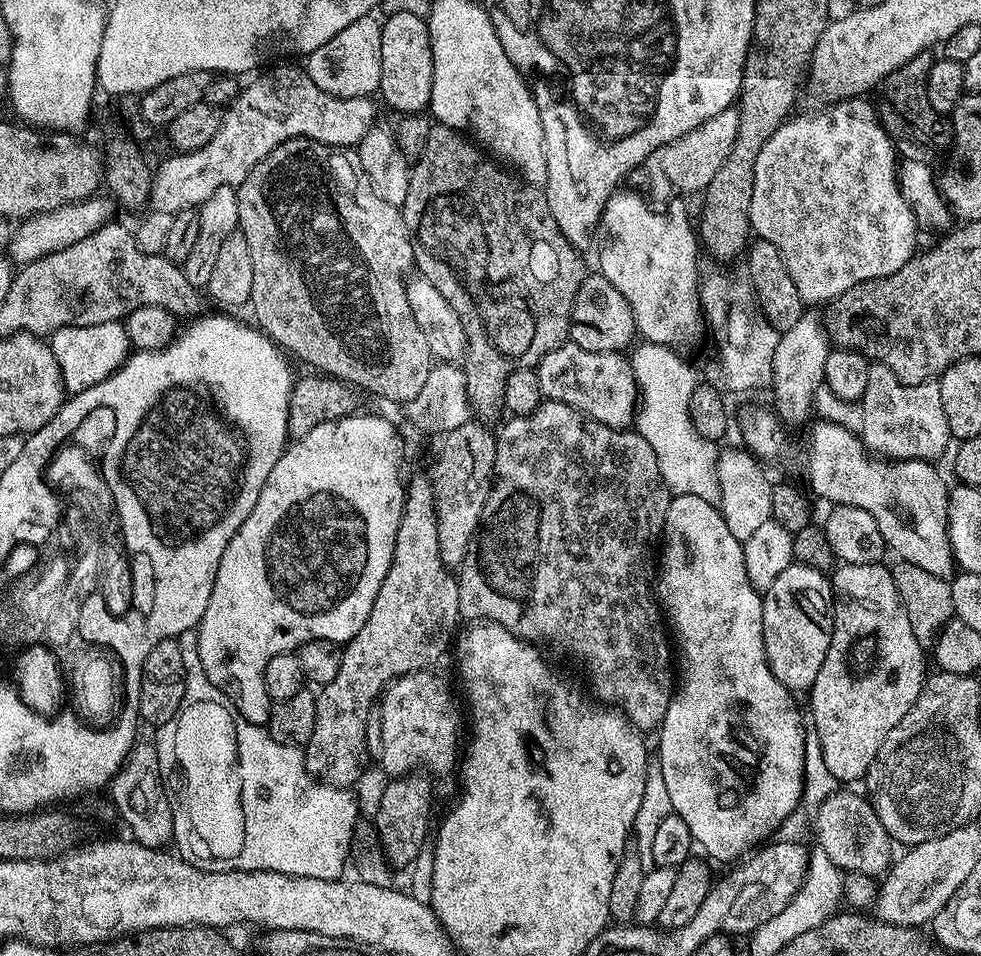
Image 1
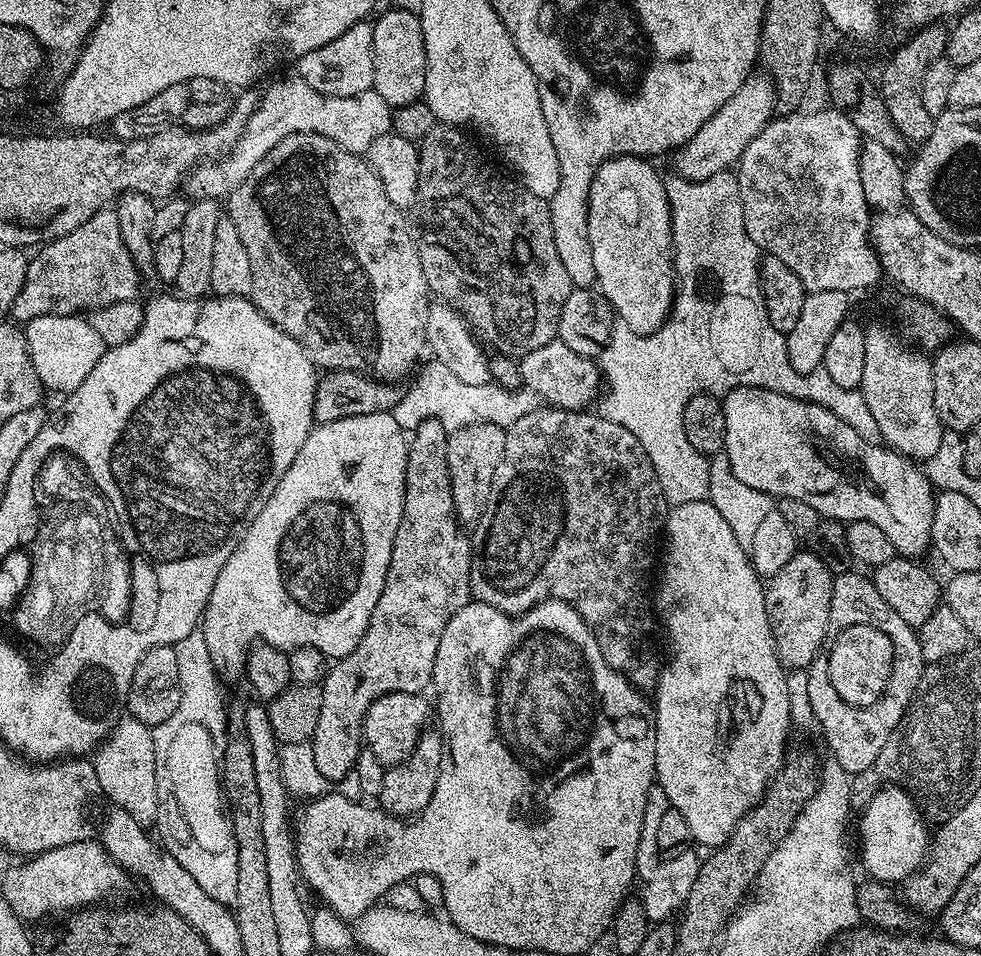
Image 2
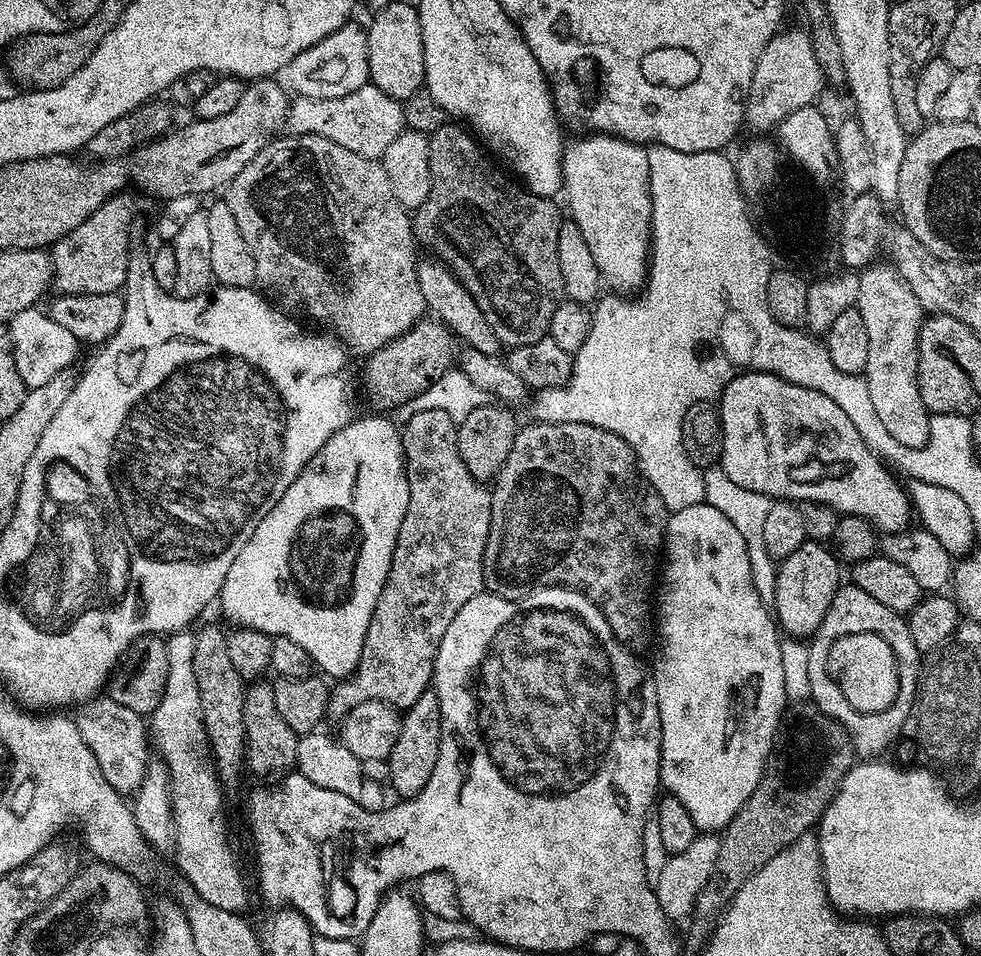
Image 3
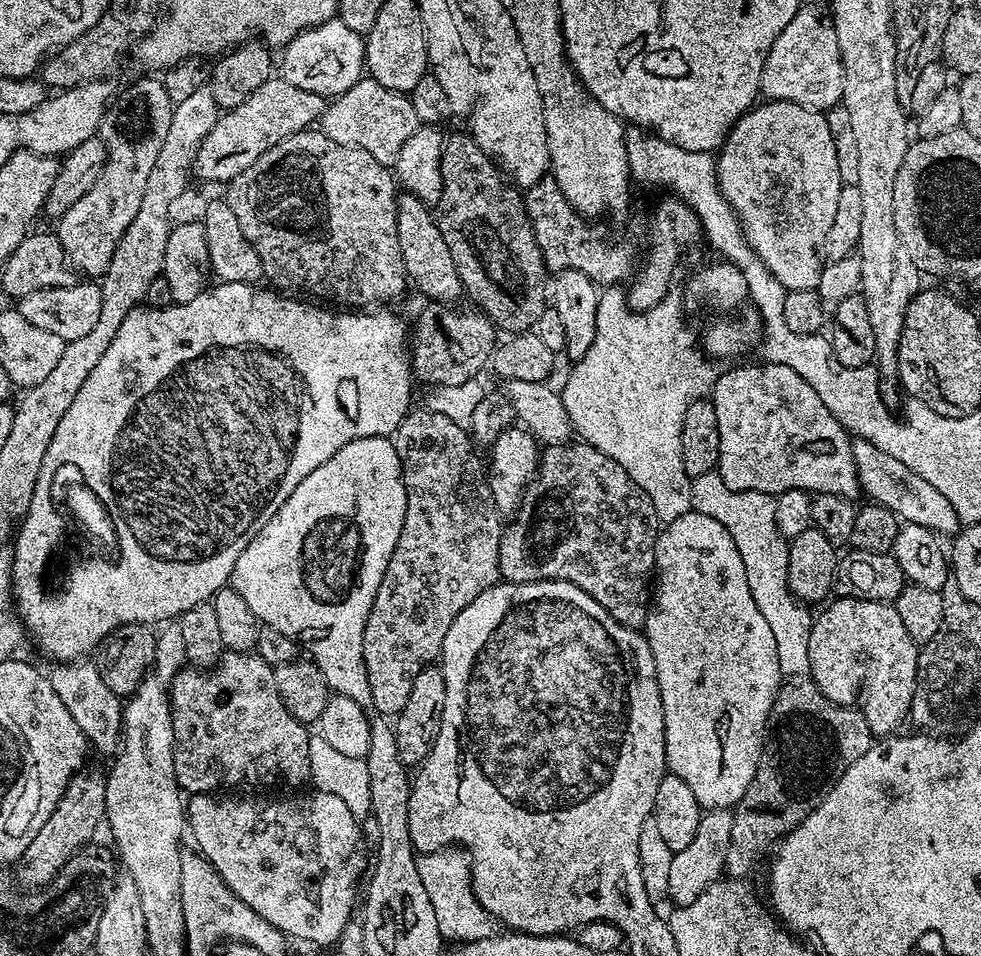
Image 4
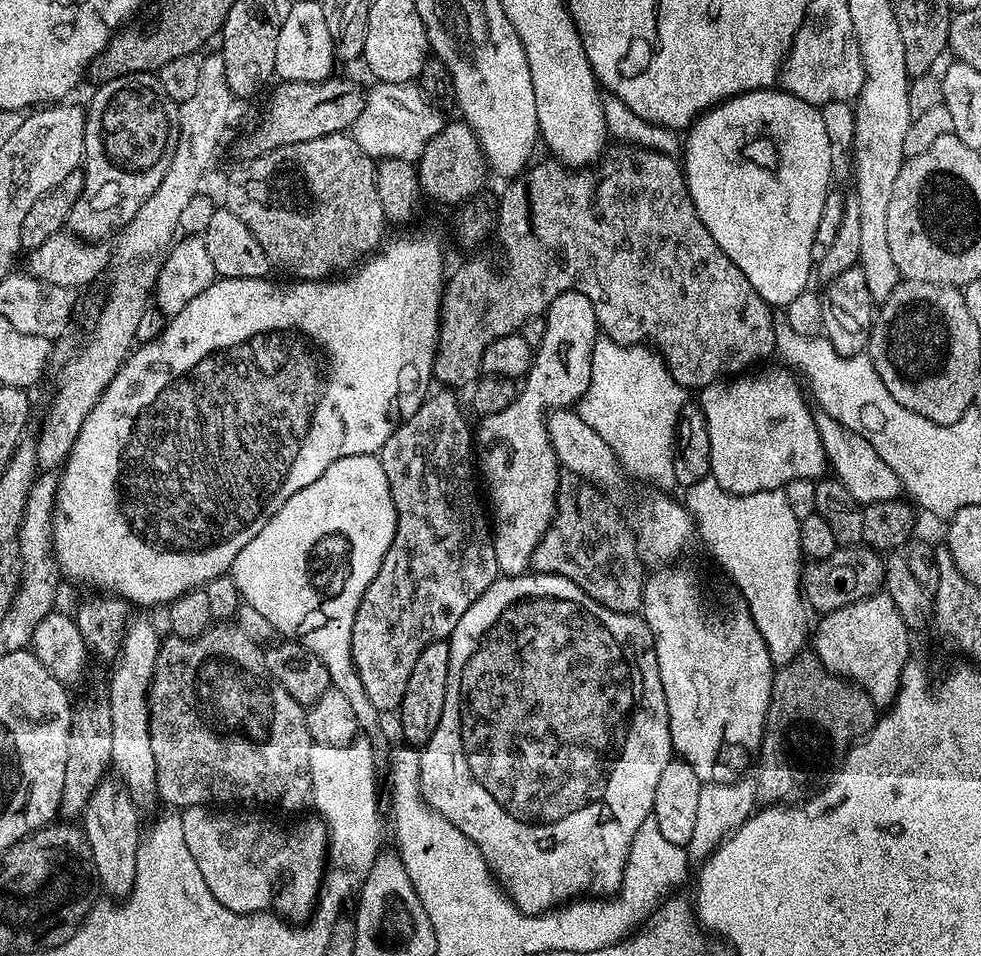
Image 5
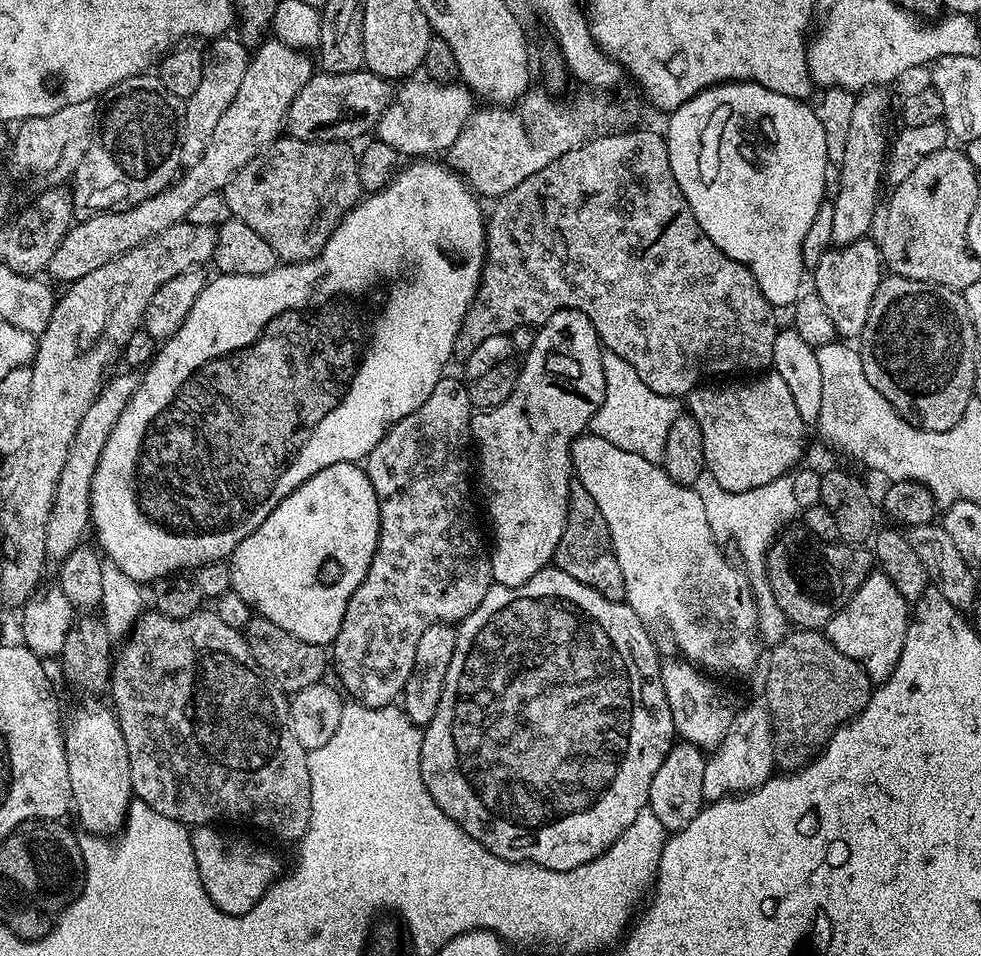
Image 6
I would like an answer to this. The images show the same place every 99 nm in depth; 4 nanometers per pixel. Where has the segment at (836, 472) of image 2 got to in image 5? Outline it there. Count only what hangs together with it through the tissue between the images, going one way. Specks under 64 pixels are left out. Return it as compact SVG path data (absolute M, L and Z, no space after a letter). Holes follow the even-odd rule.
M779 367L716 380L713 384L699 389L698 403L706 414L707 429L710 430L710 474L716 479L718 486L722 486L722 490L739 496L758 494L775 488L782 490L798 478L819 481L829 471L822 438L818 438L818 426L814 426L813 409L808 408L807 402L804 401L805 389L787 367Z

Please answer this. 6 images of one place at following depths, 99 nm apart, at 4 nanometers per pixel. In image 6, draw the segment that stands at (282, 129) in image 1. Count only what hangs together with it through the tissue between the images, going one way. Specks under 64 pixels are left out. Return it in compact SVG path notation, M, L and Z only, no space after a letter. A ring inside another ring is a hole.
M427 78L416 79L405 79L395 89L390 106L382 114L374 132L379 140L386 142L386 146L394 146L401 157L432 158L447 153L454 144L454 138L462 134L462 126L472 118L474 94L460 82L435 84Z

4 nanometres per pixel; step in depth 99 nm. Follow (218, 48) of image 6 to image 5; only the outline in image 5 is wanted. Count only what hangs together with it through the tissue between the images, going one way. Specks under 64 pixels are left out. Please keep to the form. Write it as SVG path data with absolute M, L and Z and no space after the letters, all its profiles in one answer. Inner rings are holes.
M205 55L196 93L180 105L178 142L172 152L166 178L158 182L158 190L154 190L154 194L150 194L150 198L142 202L138 214L130 218L128 225L119 229L115 237L116 245L113 243L110 248L112 281L108 284L108 297L100 308L96 329L85 342L84 349L60 372L56 397L44 416L40 441L35 441L34 444L41 469L59 469L68 459L68 452L76 441L86 414L90 414L90 410L104 393L104 388L110 384L114 374L118 374L118 370L133 351L137 343L136 331L144 320L144 311L150 308L150 297L160 273L161 256L167 253L174 237L180 232L180 219L186 202L201 195L200 183L220 148L220 139L223 138L224 131L228 128L228 119L232 116L232 103L234 97L230 82L226 82L223 55Z

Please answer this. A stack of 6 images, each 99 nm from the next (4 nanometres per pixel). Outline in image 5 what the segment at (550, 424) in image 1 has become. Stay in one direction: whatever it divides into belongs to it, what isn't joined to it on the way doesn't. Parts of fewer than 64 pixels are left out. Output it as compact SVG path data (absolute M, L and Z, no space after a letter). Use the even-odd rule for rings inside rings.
M564 478L556 495L556 516L532 555L533 573L561 576L578 586L594 602L615 612L641 611L646 565L631 523L607 500L603 491L579 478Z

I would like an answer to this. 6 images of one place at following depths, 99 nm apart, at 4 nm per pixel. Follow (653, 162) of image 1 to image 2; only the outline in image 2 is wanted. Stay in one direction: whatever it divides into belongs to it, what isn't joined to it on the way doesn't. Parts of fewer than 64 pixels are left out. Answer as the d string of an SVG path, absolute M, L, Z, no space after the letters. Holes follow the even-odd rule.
M753 74L738 86L734 98L726 102L712 117L710 122L694 134L683 144L675 149L676 156L675 175L684 176L687 180L705 180L719 172L727 172L740 163L740 155L758 138L758 134L777 115L776 110L776 85L772 77L767 74ZM760 75L760 76L759 76Z

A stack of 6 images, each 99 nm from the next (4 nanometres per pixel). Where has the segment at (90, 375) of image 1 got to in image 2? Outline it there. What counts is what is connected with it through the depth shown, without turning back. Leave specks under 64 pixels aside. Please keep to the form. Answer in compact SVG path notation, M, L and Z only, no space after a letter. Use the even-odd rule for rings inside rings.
M83 315L74 316L39 316L27 321L22 331L28 343L28 353L34 362L34 370L41 384L49 393L67 394L78 390L86 382L86 374L98 366L104 357L106 346L94 330L91 319Z

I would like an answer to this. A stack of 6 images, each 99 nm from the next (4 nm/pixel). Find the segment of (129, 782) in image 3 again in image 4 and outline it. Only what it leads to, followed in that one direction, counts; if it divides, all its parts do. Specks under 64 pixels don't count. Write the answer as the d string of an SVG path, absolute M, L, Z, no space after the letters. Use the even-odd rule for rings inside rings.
M69 661L55 665L48 677L55 693L61 699L84 737L96 751L111 755L118 747L123 735L123 701L114 694L100 674L97 665L87 661Z

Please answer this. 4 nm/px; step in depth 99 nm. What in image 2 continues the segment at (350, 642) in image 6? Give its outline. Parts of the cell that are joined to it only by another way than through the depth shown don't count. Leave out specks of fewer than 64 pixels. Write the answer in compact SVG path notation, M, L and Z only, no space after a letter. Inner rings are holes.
M437 420L422 422L411 433L406 458L402 522L394 534L390 566L366 634L350 654L329 667L320 689L322 710L310 741L314 762L329 782L351 773L362 749L366 710L379 696L391 692L419 692L432 684L434 658L446 622L473 599L470 586L472 542L456 516L450 466L446 466L448 431Z

